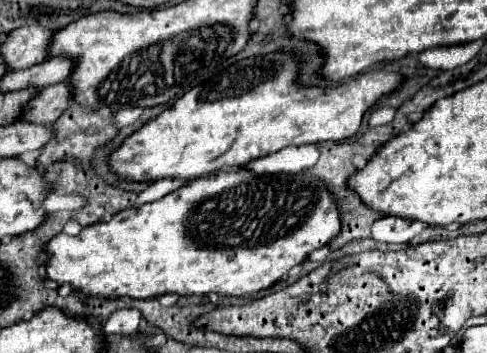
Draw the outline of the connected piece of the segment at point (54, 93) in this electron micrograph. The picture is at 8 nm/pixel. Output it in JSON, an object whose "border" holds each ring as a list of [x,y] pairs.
{"border":[[[57,83],[45,87],[43,93],[39,93],[33,101],[27,103],[23,119],[39,125],[53,125],[53,121],[57,121],[59,115],[63,115],[63,111],[71,105],[71,101],[73,101],[71,83]]]}

